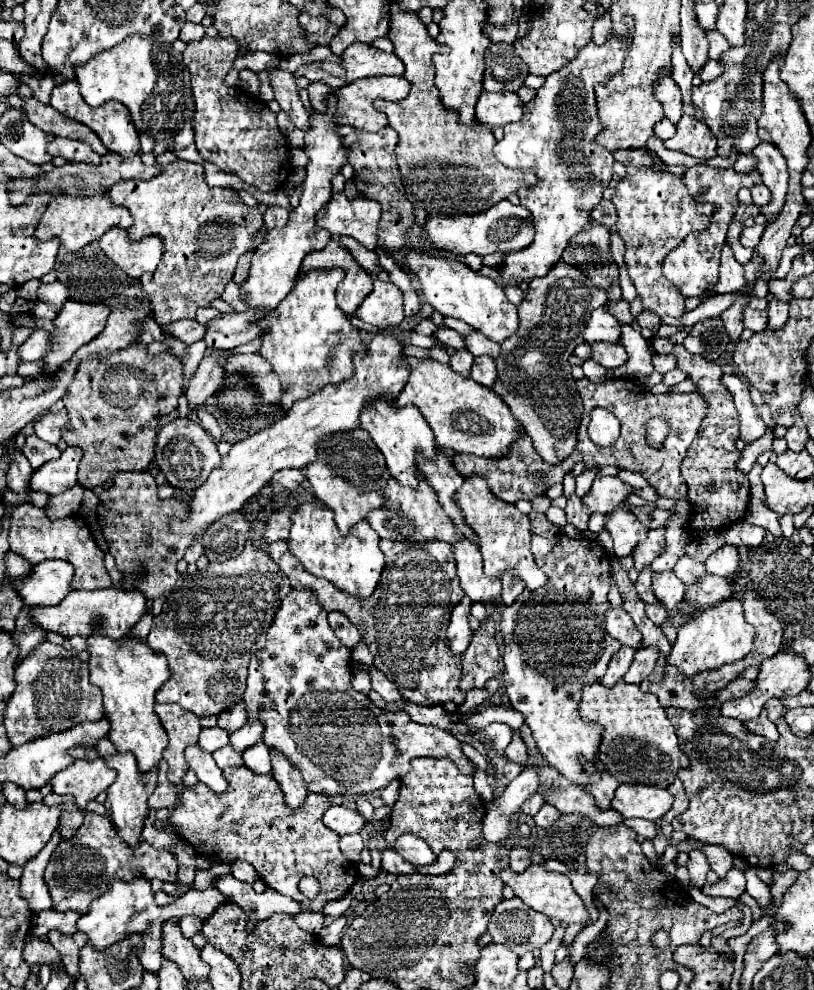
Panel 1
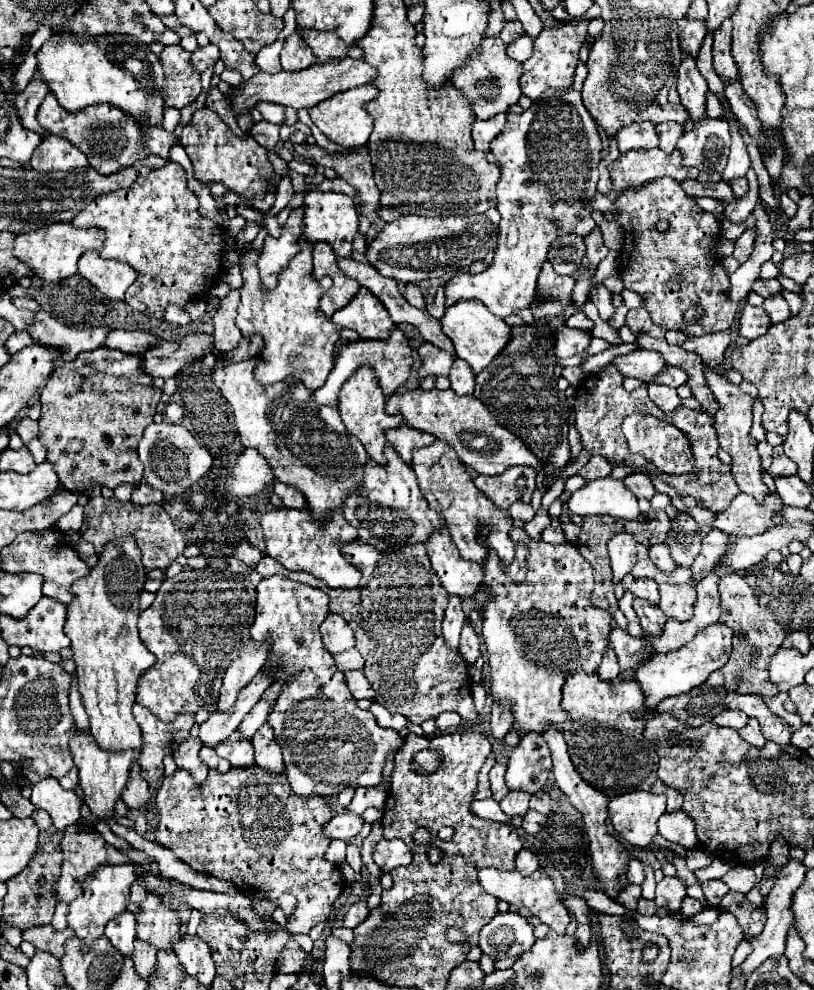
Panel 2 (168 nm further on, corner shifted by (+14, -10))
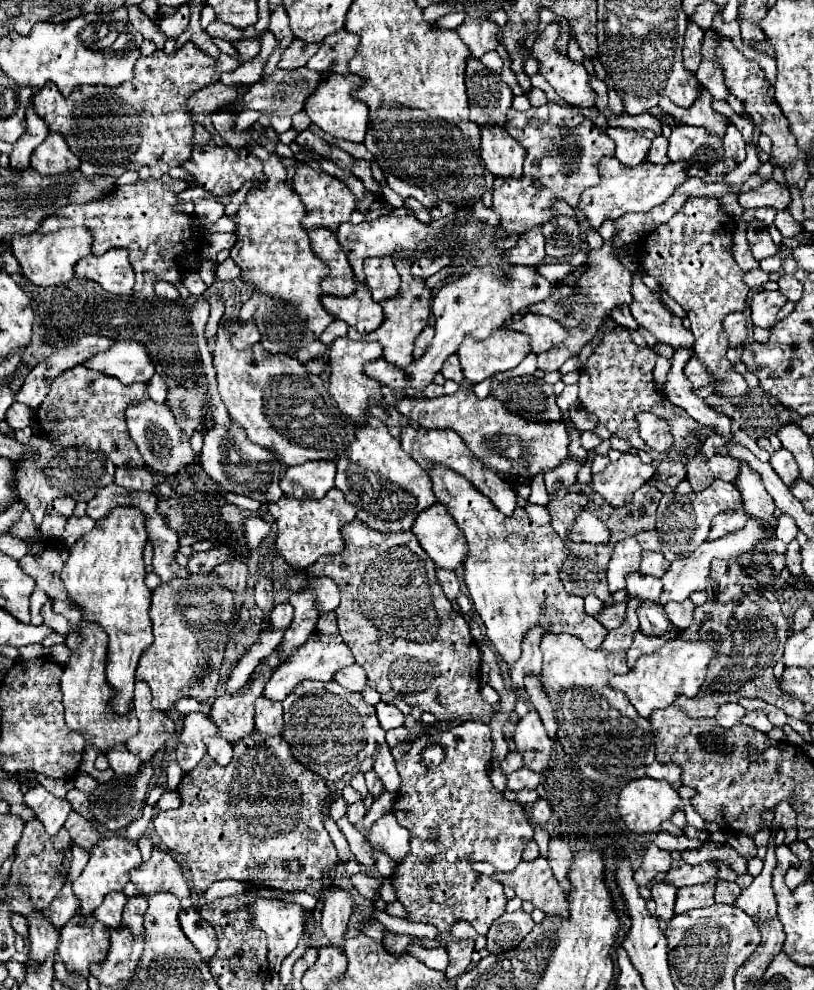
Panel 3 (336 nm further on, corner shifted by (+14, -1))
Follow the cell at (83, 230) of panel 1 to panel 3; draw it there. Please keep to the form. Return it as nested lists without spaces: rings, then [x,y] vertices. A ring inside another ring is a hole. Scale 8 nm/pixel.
[[[72,227],[72,229],[60,229],[50,235],[14,235],[12,237],[12,255],[18,259],[22,275],[36,287],[52,287],[52,285],[66,285],[70,279],[74,279],[74,265],[90,255],[92,235],[84,227]]]

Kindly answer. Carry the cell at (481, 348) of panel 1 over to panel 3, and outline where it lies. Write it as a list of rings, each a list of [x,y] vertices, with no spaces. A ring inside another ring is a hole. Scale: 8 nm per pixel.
[[[376,257],[364,261],[364,273],[368,279],[370,293],[374,295],[374,301],[382,301],[388,297],[394,297],[400,289],[400,277],[390,257]]]

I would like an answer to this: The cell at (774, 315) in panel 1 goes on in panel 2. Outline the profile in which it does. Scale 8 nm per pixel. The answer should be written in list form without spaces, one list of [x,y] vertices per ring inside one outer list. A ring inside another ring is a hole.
[[[780,296],[764,300],[764,310],[768,310],[768,316],[770,316],[772,324],[778,324],[780,320],[786,320],[790,316],[790,308],[788,308],[786,300],[780,298]]]

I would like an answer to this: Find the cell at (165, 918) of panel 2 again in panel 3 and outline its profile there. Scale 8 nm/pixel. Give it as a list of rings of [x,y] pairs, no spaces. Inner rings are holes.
[[[154,847],[152,857],[146,863],[134,869],[132,883],[136,883],[140,891],[144,891],[144,897],[148,897],[150,891],[156,889],[166,889],[174,893],[178,899],[190,895],[190,887],[186,883],[186,877],[182,875],[180,863],[176,863],[170,853],[158,847]]]

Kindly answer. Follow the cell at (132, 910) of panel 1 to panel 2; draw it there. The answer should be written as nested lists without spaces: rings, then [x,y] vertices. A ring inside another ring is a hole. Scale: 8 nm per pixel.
[[[132,864],[102,866],[86,878],[82,886],[84,896],[76,898],[70,904],[70,912],[68,912],[68,928],[72,928],[74,934],[82,940],[84,952],[90,950],[90,944],[104,934],[104,928],[110,922],[110,918],[118,918],[118,914],[126,912],[126,906],[130,902],[130,886],[134,880],[136,880],[136,874]]]

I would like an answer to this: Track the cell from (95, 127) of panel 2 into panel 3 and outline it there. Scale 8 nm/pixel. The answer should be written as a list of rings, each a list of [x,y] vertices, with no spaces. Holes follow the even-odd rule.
[[[186,43],[176,53],[156,51],[148,57],[140,57],[134,72],[138,77],[118,87],[86,85],[74,89],[70,93],[70,97],[74,97],[72,103],[70,97],[58,93],[56,85],[50,85],[50,91],[38,91],[32,97],[34,113],[46,121],[50,131],[62,133],[70,151],[78,155],[80,171],[86,179],[116,179],[124,171],[140,169],[144,165],[150,167],[152,177],[158,179],[172,167],[188,161],[194,151],[194,123],[186,113],[186,101],[194,91],[220,81],[216,59],[196,49],[194,43]],[[114,109],[122,109],[122,113],[114,113]]]

